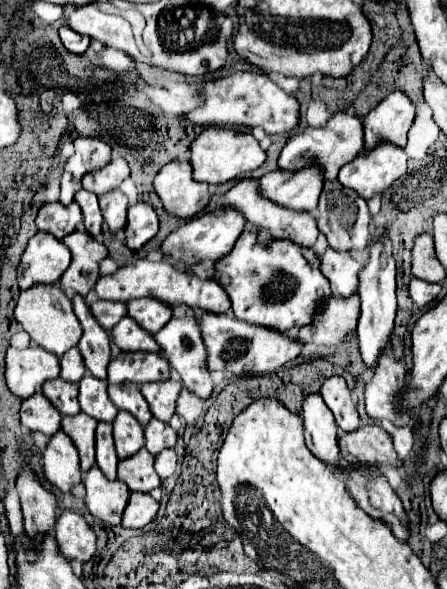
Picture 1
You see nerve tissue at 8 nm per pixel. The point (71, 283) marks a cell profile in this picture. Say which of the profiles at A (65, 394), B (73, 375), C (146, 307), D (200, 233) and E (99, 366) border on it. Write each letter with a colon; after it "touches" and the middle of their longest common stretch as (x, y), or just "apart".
A: apart
B: apart
C: apart
D: apart
E: touches (77, 294)

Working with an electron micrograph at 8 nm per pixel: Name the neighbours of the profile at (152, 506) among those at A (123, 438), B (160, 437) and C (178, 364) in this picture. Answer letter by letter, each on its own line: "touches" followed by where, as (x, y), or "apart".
A: apart
B: apart
C: apart

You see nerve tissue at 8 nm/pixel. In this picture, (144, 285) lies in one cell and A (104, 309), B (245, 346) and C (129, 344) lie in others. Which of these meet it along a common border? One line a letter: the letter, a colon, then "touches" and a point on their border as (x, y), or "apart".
A: touches (111, 300)
B: touches (215, 312)
C: apart

